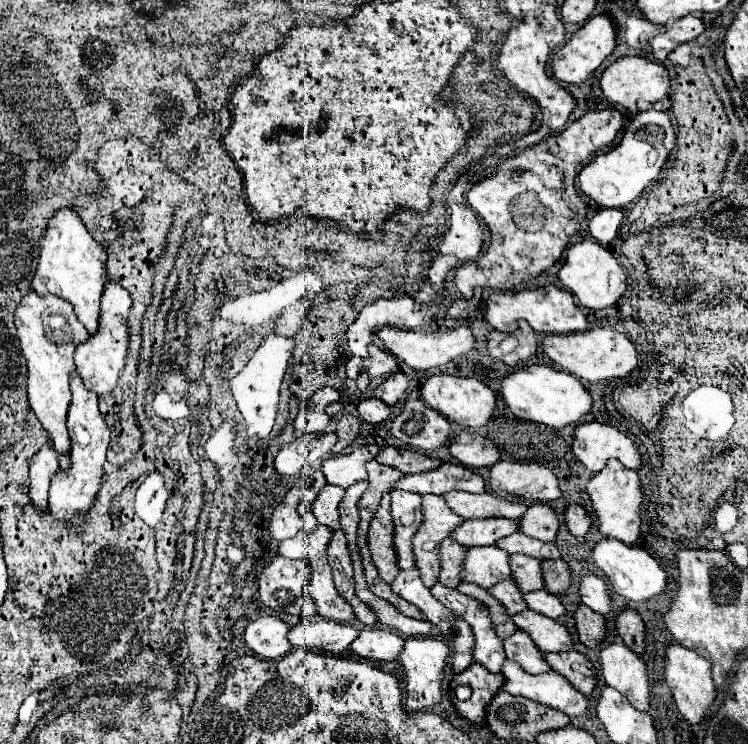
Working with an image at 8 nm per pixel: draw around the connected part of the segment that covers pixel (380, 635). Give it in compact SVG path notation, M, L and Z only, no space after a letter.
M361 629L359 637L351 643L351 651L365 659L393 661L403 649L403 639L383 629Z

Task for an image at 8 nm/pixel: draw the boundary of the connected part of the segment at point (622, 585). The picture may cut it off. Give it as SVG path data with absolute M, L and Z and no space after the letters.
M603 539L599 541L593 551L593 563L597 569L601 569L613 587L613 591L621 597L627 597L631 601L647 601L659 593L663 593L667 585L667 573L665 569L643 549L635 549L629 545L623 545L615 539Z

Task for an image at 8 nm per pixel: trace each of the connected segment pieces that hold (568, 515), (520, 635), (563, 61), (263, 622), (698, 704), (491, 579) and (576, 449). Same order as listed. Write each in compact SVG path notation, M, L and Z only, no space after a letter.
M567 505L565 507L565 527L569 529L571 535L583 537L587 535L591 527L591 517L581 505Z
M517 631L517 633L509 635L503 641L503 649L505 649L507 659L515 661L527 673L537 675L537 673L545 673L547 671L547 665L543 665L541 651L535 649L535 643L531 641L531 637L527 637L527 633Z
M595 15L581 29L573 33L573 37L555 53L551 61L553 77L561 83L583 83L591 77L591 73L613 53L615 49L615 25L607 15Z
M259 617L251 621L245 629L247 647L263 657L263 659L279 659L291 651L291 643L287 641L289 625L277 617Z
M669 643L665 647L665 655L663 655L663 667L665 667L665 683L673 693L675 705L679 709L679 713L691 723L697 725L707 709L711 707L713 699L715 699L715 685L711 679L711 665L707 663L707 659L699 657L695 651L679 645L679 643Z
M469 547L465 551L461 581L487 589L487 585L495 585L495 581L503 579L509 579L509 569L507 553L503 553L499 547Z
M597 421L575 427L571 451L593 473L599 473L611 457L621 461L627 469L641 467L641 455L635 443L615 427Z

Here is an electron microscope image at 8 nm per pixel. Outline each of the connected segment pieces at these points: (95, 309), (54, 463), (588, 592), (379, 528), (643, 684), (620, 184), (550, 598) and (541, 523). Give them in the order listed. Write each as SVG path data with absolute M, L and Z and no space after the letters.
M69 207L57 209L49 221L43 237L39 239L39 265L33 275L31 287L37 293L55 293L71 301L79 321L89 333L95 333L99 319L99 301L103 295L103 281L107 281L107 253L83 225L77 211Z
M45 443L29 463L29 497L33 505L41 509L47 505L49 479L59 469L67 469L67 457L59 455L51 443Z
M587 573L587 575L581 577L579 597L581 597L581 603L591 607L595 613L605 615L605 613L611 611L611 599L609 599L607 583L593 573Z
M383 493L367 531L367 545L371 551L371 561L385 583L391 583L399 573L399 567L395 565L395 549L391 549L391 533L393 525L389 513L389 493Z
M605 643L599 651L601 675L605 685L617 689L627 701L639 709L649 709L649 685L645 663L623 643Z
M645 101L637 103L637 107L639 113L627 123L619 145L603 155L597 155L577 175L579 191L601 207L623 207L637 199L649 183L657 181L667 155L675 147L675 131L669 117L663 111L655 111L653 105Z
M543 589L541 591L531 591L531 593L523 595L523 601L525 601L527 609L537 611L537 613L549 617L549 619L557 619L565 611L563 605L561 605L561 601L555 595L543 591Z
M541 503L529 505L525 515L519 519L519 531L539 541L553 541L557 529L559 529L559 519L549 505L541 505Z

